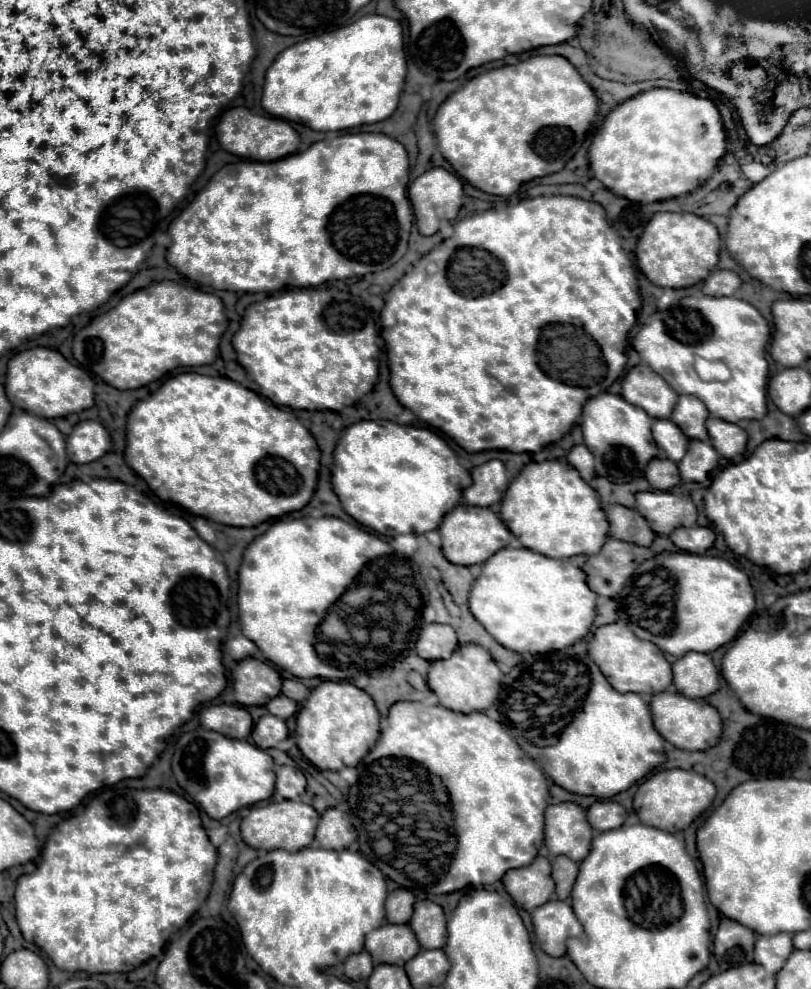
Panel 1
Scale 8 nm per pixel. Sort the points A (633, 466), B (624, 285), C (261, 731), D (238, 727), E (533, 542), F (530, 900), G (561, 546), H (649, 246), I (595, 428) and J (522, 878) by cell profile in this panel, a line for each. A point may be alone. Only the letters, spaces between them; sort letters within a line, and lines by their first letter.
A I
B
C
D
E G
F J
H

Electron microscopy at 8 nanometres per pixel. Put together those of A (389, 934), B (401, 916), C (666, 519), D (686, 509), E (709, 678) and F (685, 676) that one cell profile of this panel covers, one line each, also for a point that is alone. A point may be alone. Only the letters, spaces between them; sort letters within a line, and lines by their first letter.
A
B
C D
E F

